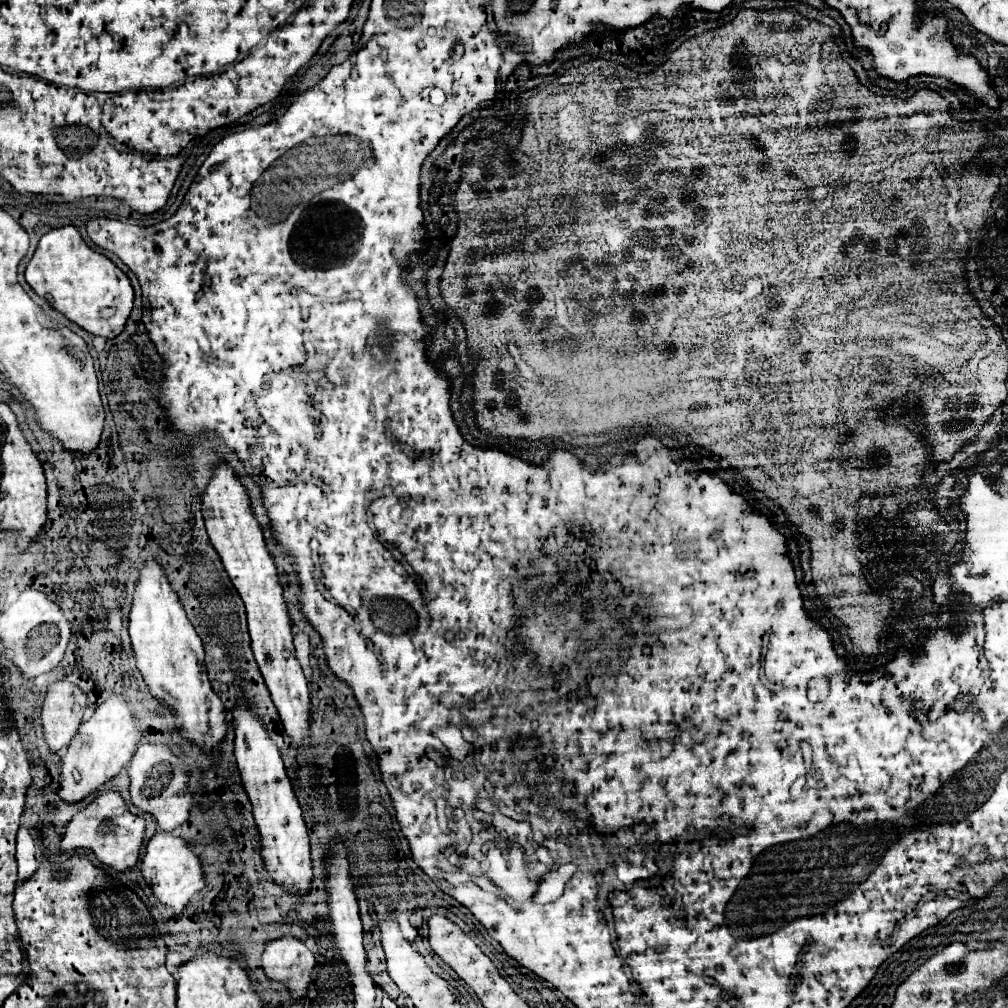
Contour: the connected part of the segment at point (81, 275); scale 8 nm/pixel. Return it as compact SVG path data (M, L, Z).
M74 226L50 230L40 238L26 268L26 282L56 312L64 314L88 334L102 338L116 338L134 308L134 290L128 276L104 254L88 248Z

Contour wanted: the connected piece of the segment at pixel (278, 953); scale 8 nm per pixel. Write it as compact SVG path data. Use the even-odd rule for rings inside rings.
M292 936L268 942L262 954L262 970L270 980L286 984L292 1000L306 996L314 964L314 954Z

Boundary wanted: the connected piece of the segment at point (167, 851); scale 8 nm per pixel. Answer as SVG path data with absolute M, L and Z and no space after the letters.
M156 832L154 838L146 844L146 856L142 856L142 878L152 888L152 894L164 904L174 910L174 916L182 914L184 906L192 900L196 892L200 892L206 884L204 872L200 866L200 858L192 852L192 848L174 834Z

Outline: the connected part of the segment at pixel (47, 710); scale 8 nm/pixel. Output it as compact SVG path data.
M58 680L48 686L40 718L50 752L58 752L68 746L82 724L86 702L86 694L66 680Z

